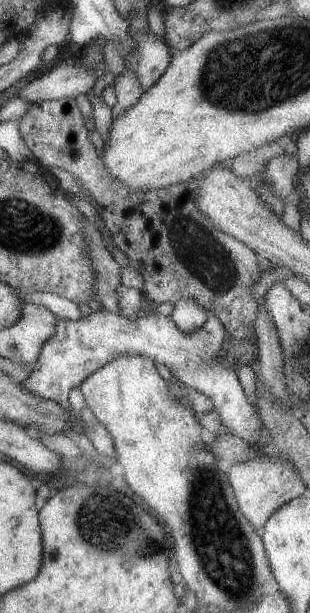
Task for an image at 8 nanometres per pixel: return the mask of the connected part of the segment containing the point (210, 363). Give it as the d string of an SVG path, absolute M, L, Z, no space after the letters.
M103 308L88 316L82 315L78 320L58 319L55 331L43 344L36 364L32 365L30 377L21 385L64 409L72 409L69 406L72 388L79 387L109 360L121 354L147 356L156 363L165 364L174 378L185 386L208 396L213 409L220 415L222 428L250 442L255 440L255 435L264 425L259 410L248 400L235 370L220 360L226 336L225 328L215 314L210 314L210 320L194 333L183 333L171 316L156 313L131 321Z

